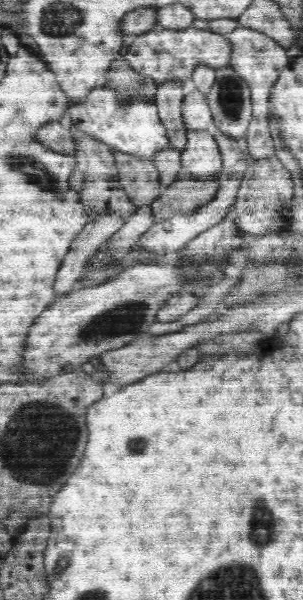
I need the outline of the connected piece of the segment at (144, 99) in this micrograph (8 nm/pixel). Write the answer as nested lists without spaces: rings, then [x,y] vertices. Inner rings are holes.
[[[100,82],[82,98],[71,100],[68,114],[71,128],[98,141],[110,150],[153,162],[160,151],[170,146],[167,128],[161,121],[155,94],[139,94],[133,90],[118,90]]]

